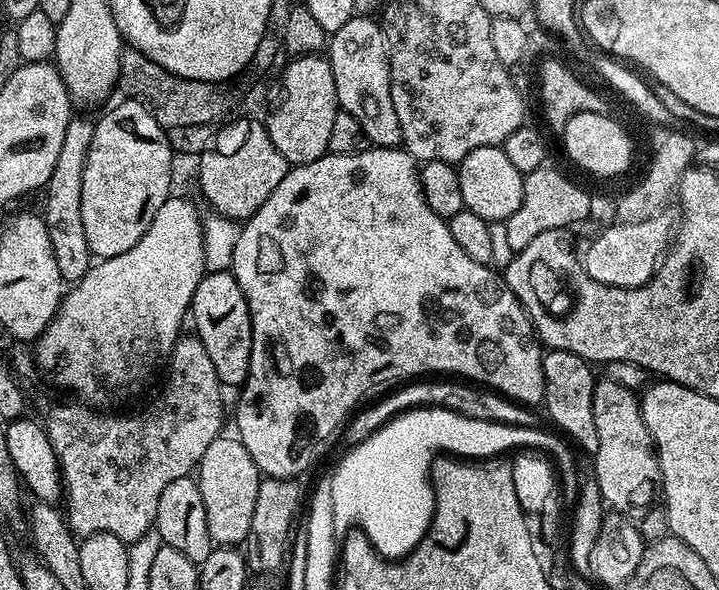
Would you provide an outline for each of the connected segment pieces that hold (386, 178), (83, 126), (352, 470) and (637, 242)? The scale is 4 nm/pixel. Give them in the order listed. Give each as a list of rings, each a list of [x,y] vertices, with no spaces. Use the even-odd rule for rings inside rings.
[[[370,146],[361,152],[354,154],[342,154],[341,156],[327,155],[318,158],[309,164],[297,164],[286,174],[286,178],[282,178],[282,182],[278,182],[274,194],[270,194],[270,198],[266,198],[266,202],[262,202],[262,206],[258,206],[258,210],[250,219],[243,221],[240,228],[240,237],[234,246],[234,254],[232,255],[232,267],[230,269],[233,276],[236,277],[238,286],[242,286],[242,294],[246,294],[246,302],[250,306],[250,318],[252,319],[252,349],[250,350],[250,370],[246,382],[239,389],[240,401],[236,404],[236,429],[235,435],[244,443],[246,450],[250,450],[250,458],[254,458],[254,462],[260,467],[261,473],[265,477],[274,480],[291,480],[300,478],[300,475],[307,470],[312,464],[312,459],[316,456],[320,444],[324,444],[336,432],[336,427],[343,425],[345,421],[353,415],[356,403],[371,390],[375,384],[388,384],[391,380],[400,380],[398,382],[407,381],[409,378],[424,378],[429,374],[427,372],[457,372],[457,377],[463,378],[468,382],[475,382],[477,385],[483,386],[485,389],[499,393],[503,397],[507,397],[511,401],[515,401],[523,406],[536,406],[544,399],[544,354],[545,349],[539,340],[536,339],[536,331],[532,329],[530,318],[526,314],[526,310],[518,302],[516,295],[510,290],[510,286],[504,281],[503,275],[496,268],[483,264],[482,262],[474,262],[469,258],[463,250],[458,247],[458,242],[454,242],[448,229],[448,221],[442,219],[438,214],[434,214],[434,210],[430,210],[430,206],[426,206],[426,198],[422,194],[422,186],[420,185],[420,168],[418,162],[409,152],[404,151],[403,147],[395,148],[378,148]]]
[[[74,118],[66,126],[66,138],[62,141],[62,151],[58,153],[58,163],[54,165],[54,174],[50,174],[50,182],[45,184],[42,192],[44,196],[44,225],[46,234],[50,234],[50,250],[54,250],[54,262],[58,262],[58,274],[66,282],[75,282],[88,273],[94,263],[94,257],[90,246],[86,242],[86,230],[82,230],[82,170],[86,166],[86,154],[90,150],[90,138],[94,124],[90,119],[80,120]]]
[[[424,407],[409,408],[409,410],[401,412],[401,414],[389,420],[388,423],[382,425],[372,436],[368,436],[364,441],[353,444],[347,449],[349,452],[339,459],[336,464],[339,469],[336,475],[336,489],[334,489],[334,526],[337,533],[343,534],[355,528],[365,532],[368,535],[369,542],[376,547],[377,552],[388,557],[389,560],[399,560],[401,556],[409,556],[414,551],[418,546],[418,542],[428,533],[428,528],[432,524],[432,515],[436,509],[436,495],[432,489],[432,462],[440,455],[436,448],[442,454],[448,454],[452,449],[452,444],[456,444],[456,440],[452,440],[452,432],[448,432],[448,428],[440,428],[440,424],[448,424],[448,420],[444,420],[444,416],[448,416],[450,411],[441,407],[438,412],[428,410],[428,416],[424,416]]]
[[[668,204],[642,220],[621,221],[604,229],[584,253],[582,263],[595,281],[611,288],[637,288],[650,280],[680,227],[679,205]]]

